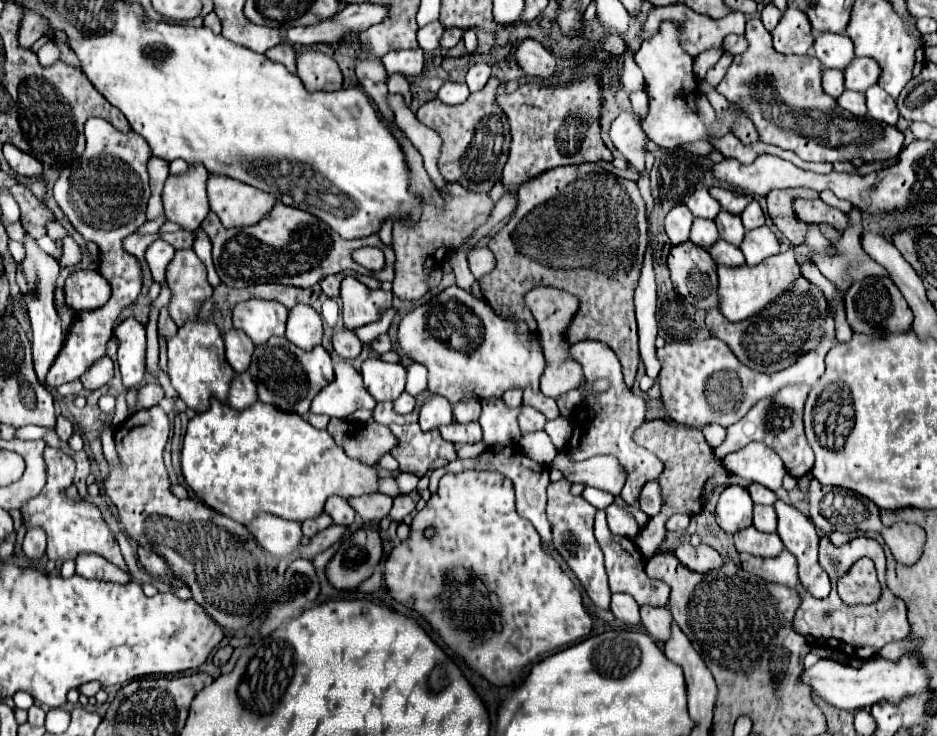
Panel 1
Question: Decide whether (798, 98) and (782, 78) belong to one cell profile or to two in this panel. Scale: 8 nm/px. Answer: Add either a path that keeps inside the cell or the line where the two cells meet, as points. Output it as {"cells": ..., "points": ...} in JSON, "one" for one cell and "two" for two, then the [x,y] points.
{"cells":"one","points":[[784,93]]}

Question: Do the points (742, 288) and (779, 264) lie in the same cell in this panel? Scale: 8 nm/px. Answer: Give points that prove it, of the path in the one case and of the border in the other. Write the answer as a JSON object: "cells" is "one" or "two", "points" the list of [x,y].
{"cells":"one","points":[[767,291],[781,280]]}

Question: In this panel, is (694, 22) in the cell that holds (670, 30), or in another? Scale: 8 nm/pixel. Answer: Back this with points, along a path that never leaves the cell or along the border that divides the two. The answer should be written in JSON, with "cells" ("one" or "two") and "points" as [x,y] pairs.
{"cells":"two","points":[[642,40],[649,39],[654,35],[657,31],[657,26],[660,26],[662,21],[676,20],[682,28],[680,45],[683,52],[693,58]]}

